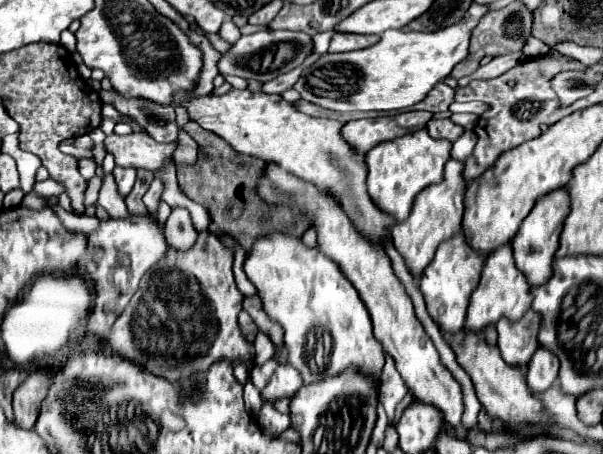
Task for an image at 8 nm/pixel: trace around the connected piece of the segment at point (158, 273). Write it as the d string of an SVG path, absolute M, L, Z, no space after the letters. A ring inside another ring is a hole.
M202 231L198 235L198 241L188 251L176 251L168 249L168 253L142 277L138 291L122 311L122 315L116 319L114 327L110 329L110 335L106 337L106 349L112 355L120 355L132 363L138 363L146 367L148 373L160 375L170 383L176 383L180 379L192 379L200 373L206 373L208 367L216 361L242 361L246 369L254 369L254 347L244 341L240 327L238 327L238 313L242 311L242 299L244 295L238 291L232 275L232 251L220 243L214 235L208 231ZM156 301L162 303L162 315L160 325L156 327Z

